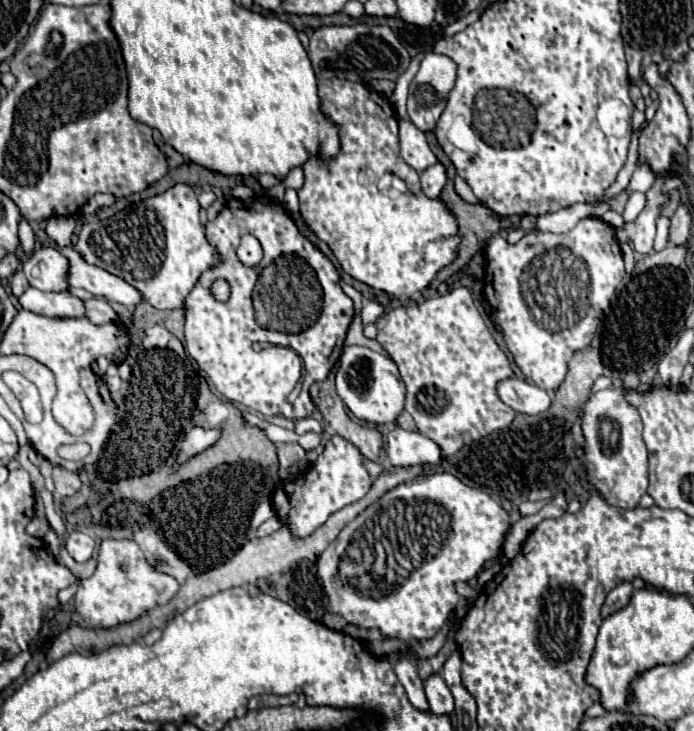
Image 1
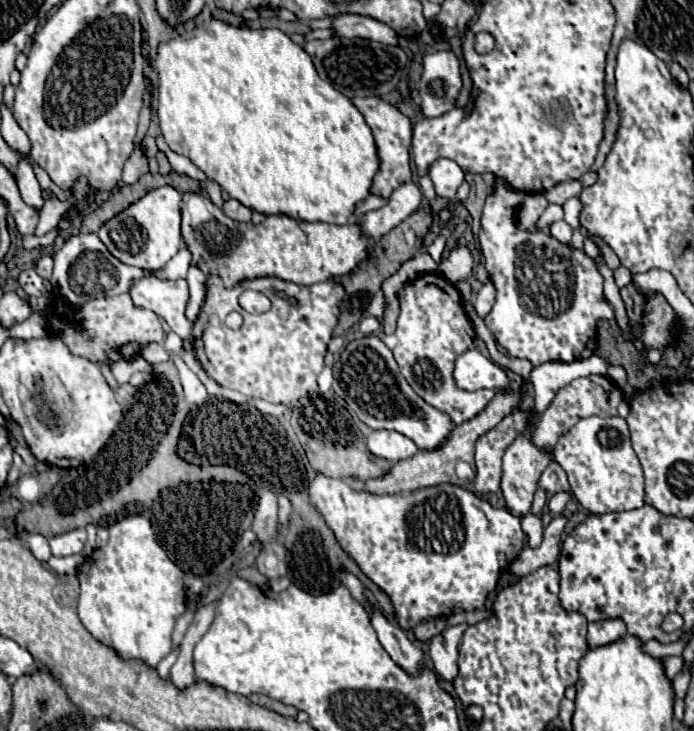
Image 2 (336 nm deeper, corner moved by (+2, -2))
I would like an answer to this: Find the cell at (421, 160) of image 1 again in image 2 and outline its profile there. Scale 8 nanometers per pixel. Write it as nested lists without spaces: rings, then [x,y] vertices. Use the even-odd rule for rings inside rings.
[[[438,159],[430,167],[430,179],[438,197],[454,201],[458,187],[464,183],[464,171],[452,159]]]

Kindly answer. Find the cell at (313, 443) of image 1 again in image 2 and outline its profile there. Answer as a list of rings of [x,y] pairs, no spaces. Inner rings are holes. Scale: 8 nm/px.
[[[316,475],[310,483],[310,501],[324,515],[326,525],[334,531],[338,543],[360,569],[392,599],[396,623],[410,631],[422,619],[448,617],[484,607],[486,597],[496,589],[500,573],[526,547],[526,535],[520,529],[520,517],[508,509],[496,509],[488,501],[458,485],[434,485],[410,495],[374,495],[354,487],[344,479]]]

